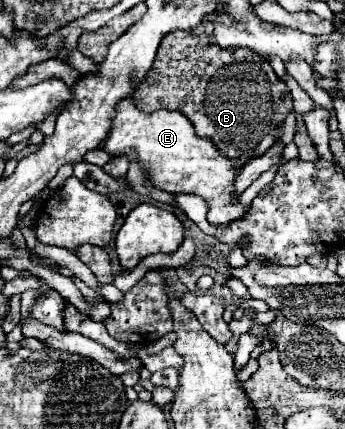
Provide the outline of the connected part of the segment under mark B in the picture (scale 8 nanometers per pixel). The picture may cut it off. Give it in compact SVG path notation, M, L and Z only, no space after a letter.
M200 23L198 27L188 31L168 33L160 43L160 49L148 79L138 87L134 95L134 103L148 113L156 109L180 111L182 115L190 119L196 135L208 137L226 159L236 163L236 169L238 169L246 165L248 161L264 155L276 143L278 129L282 127L282 121L292 109L292 95L288 87L276 77L270 63L260 59L260 55L252 55L252 51L216 49L212 47L212 43L208 45L206 33L208 33L206 23Z

